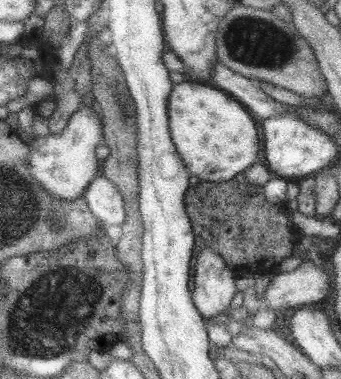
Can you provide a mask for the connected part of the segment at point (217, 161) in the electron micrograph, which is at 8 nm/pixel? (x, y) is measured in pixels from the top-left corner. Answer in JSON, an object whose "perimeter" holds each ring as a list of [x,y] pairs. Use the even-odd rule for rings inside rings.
{"perimeter":[[[189,79],[174,84],[168,97],[167,115],[169,133],[171,133],[174,148],[185,162],[188,173],[197,176],[200,181],[221,183],[233,179],[239,173],[246,173],[258,161],[259,131],[257,131],[257,123],[240,101],[221,88],[217,88],[211,83],[203,84]]]}

